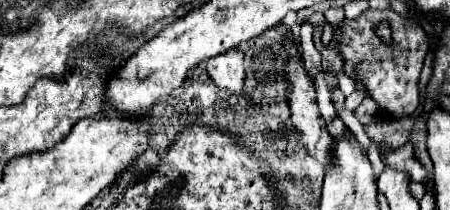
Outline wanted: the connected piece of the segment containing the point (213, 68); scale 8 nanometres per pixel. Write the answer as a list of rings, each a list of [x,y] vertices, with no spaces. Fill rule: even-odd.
[[[234,48],[220,56],[208,58],[206,62],[208,76],[216,82],[216,86],[228,88],[232,92],[240,92],[244,82],[244,52]]]

